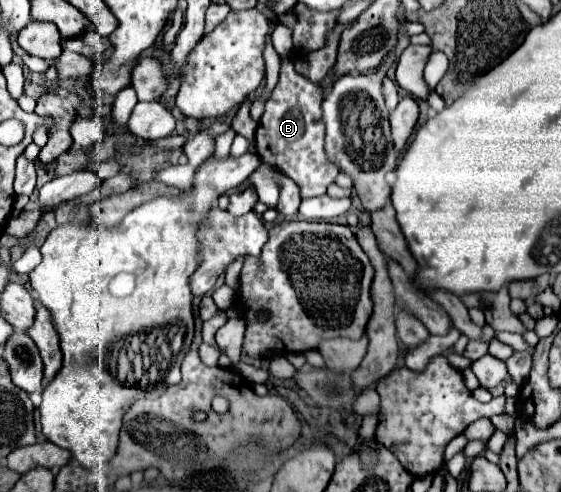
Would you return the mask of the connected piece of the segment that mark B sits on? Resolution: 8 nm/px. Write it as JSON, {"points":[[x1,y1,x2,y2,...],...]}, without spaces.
{"points":[[282,57,278,85,266,101,266,111,256,129,256,151,264,163,276,167,280,173,290,177,300,187,302,199,324,195,326,187,340,173,338,167,334,167,334,163,326,159,322,101,322,85,312,83,310,79,300,75,294,69,290,57]]}

